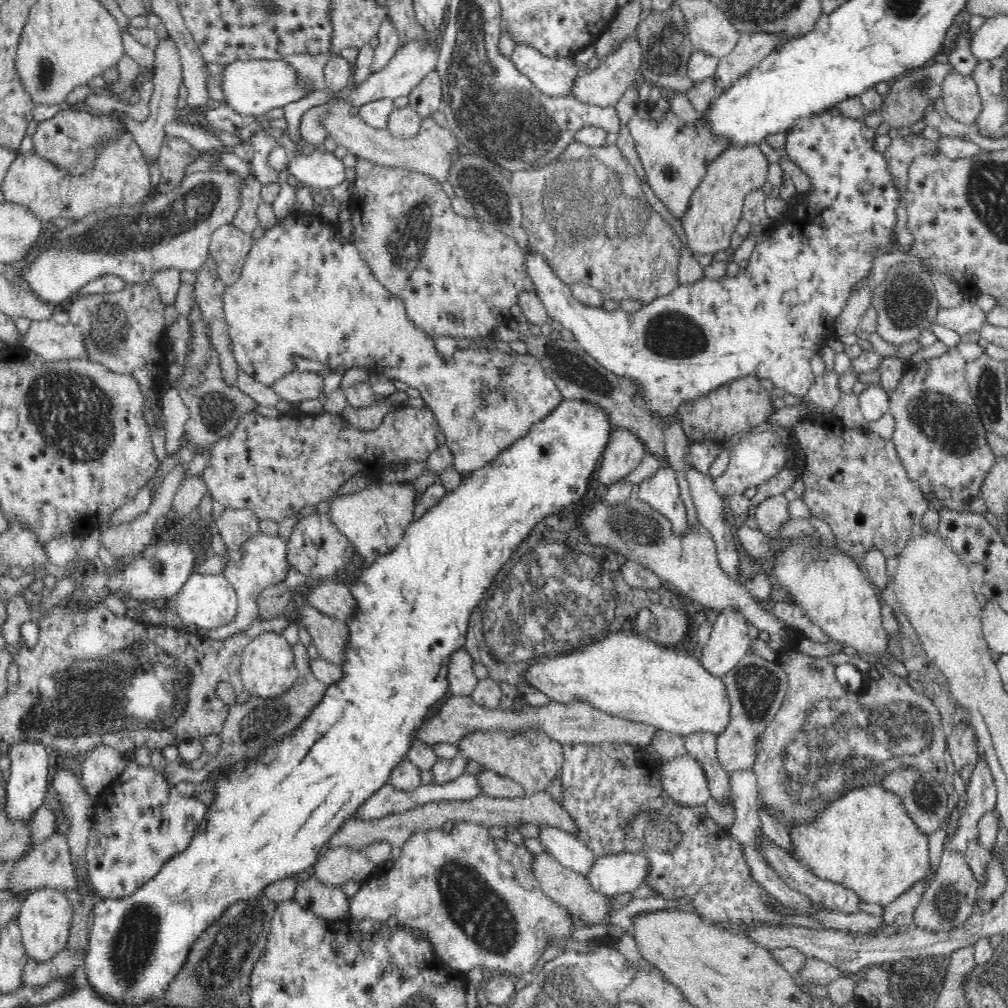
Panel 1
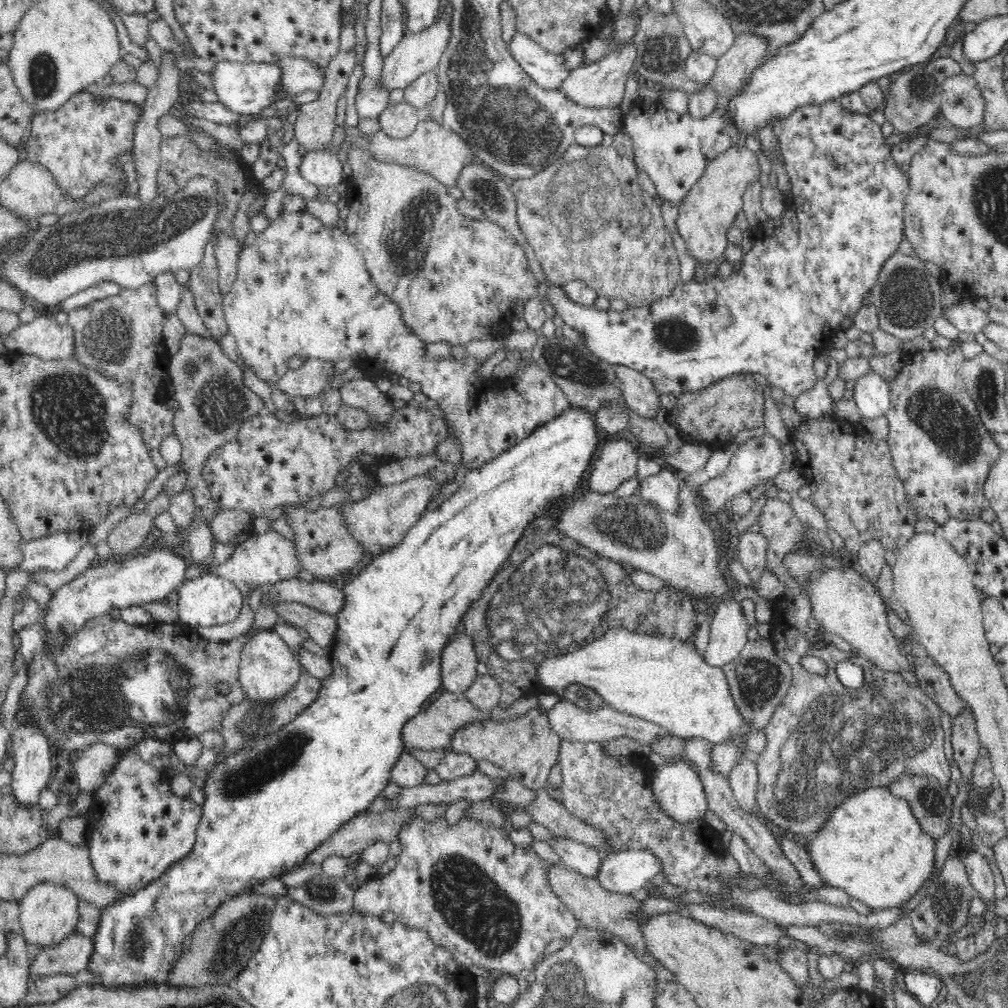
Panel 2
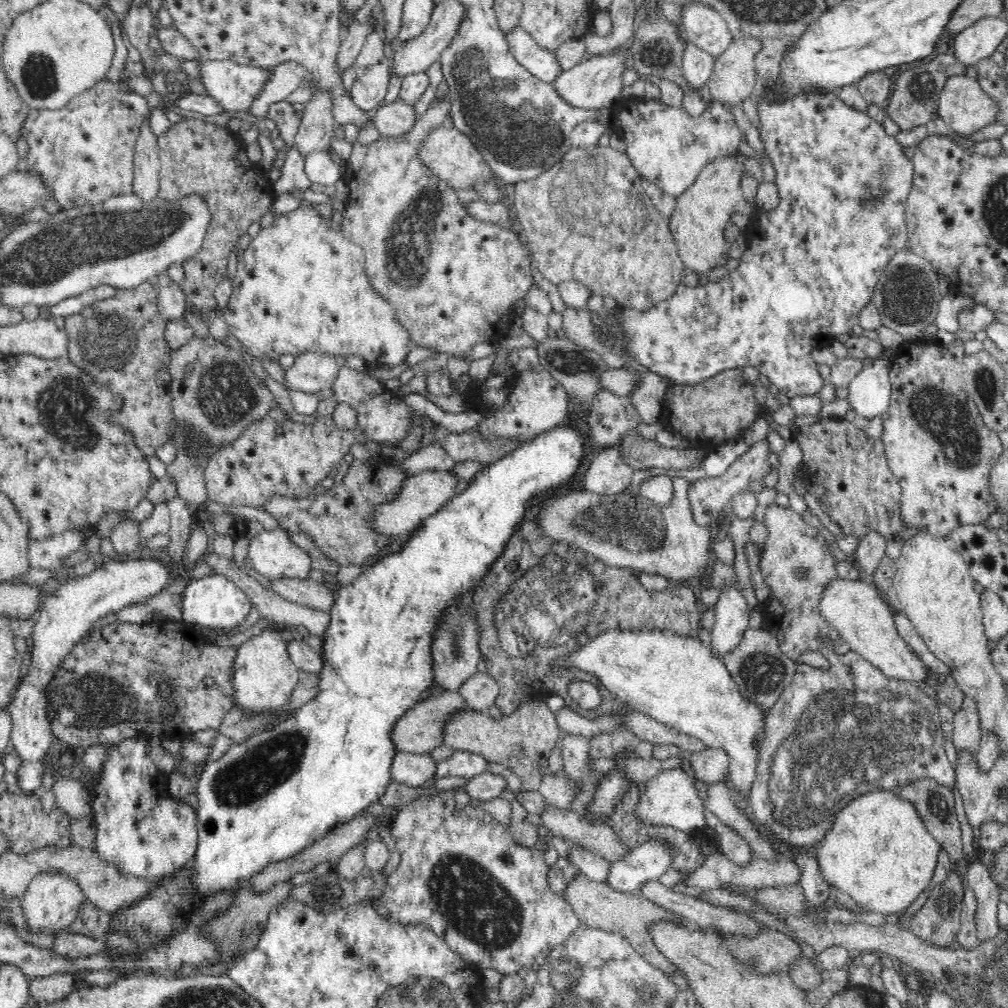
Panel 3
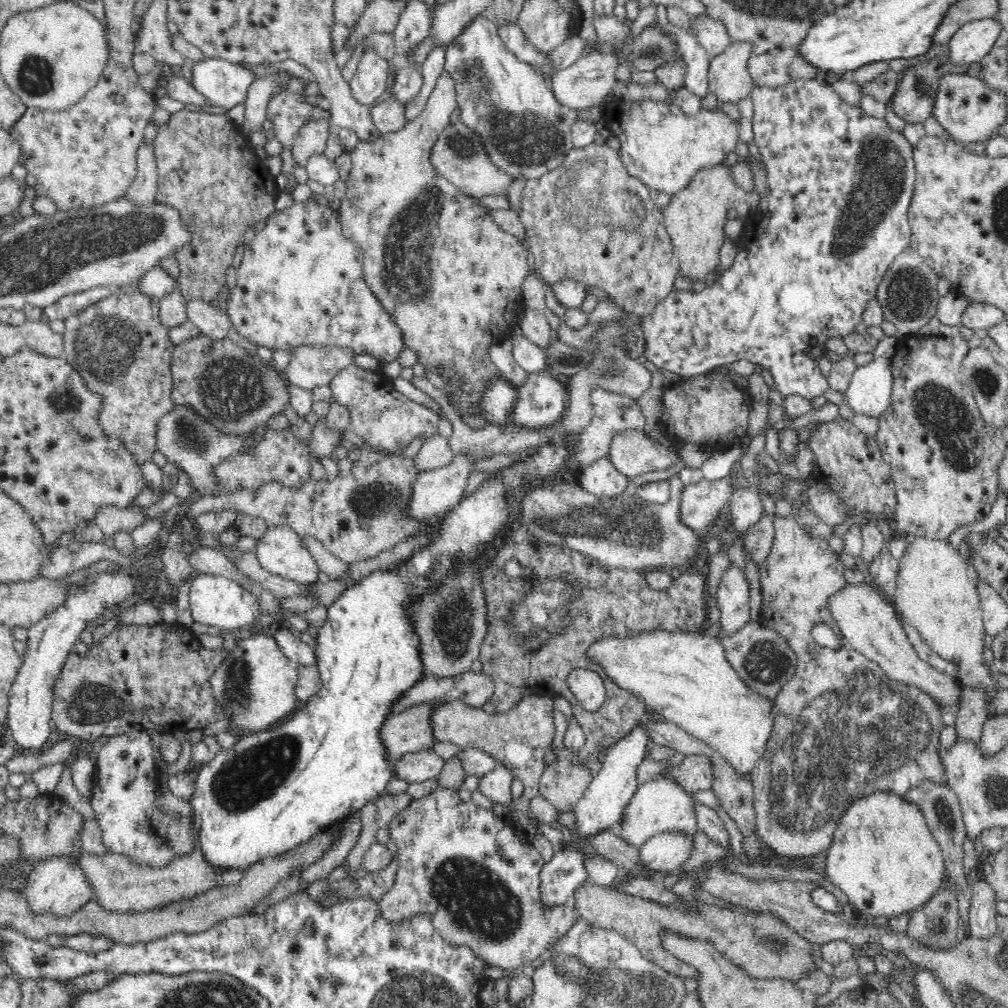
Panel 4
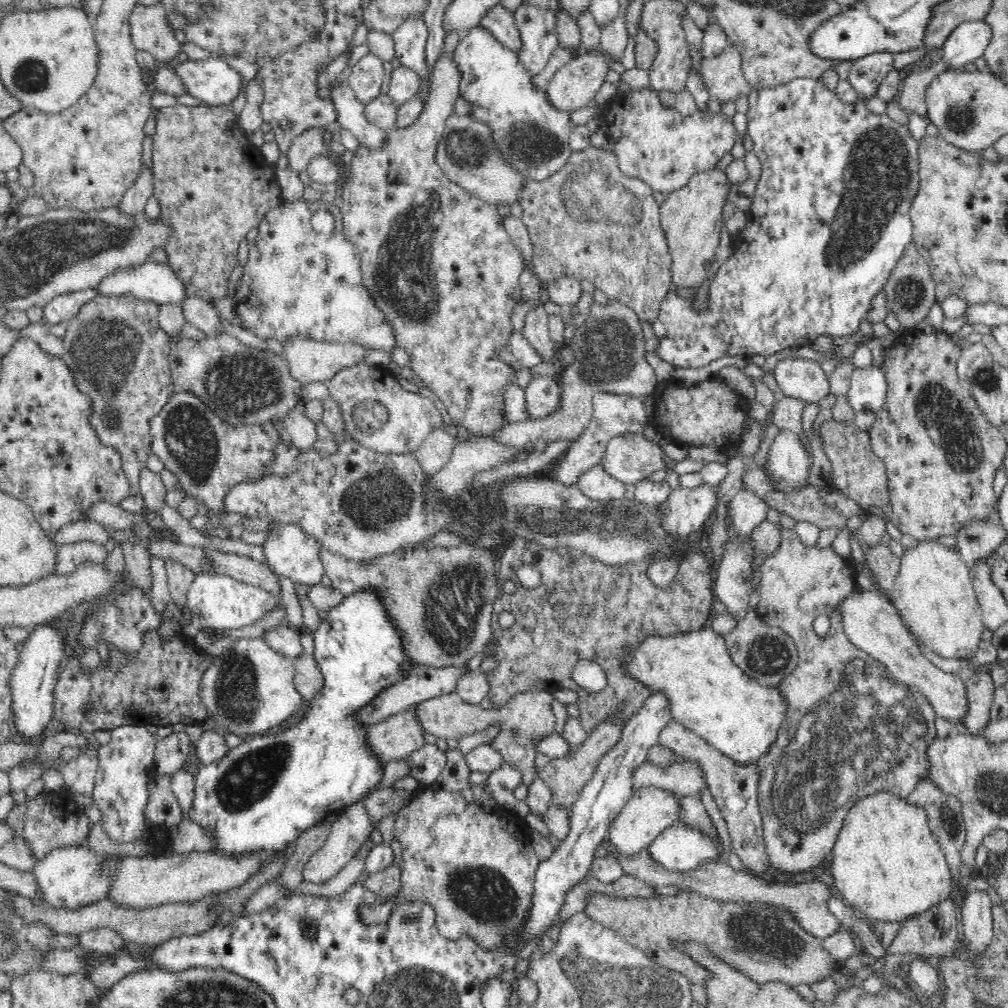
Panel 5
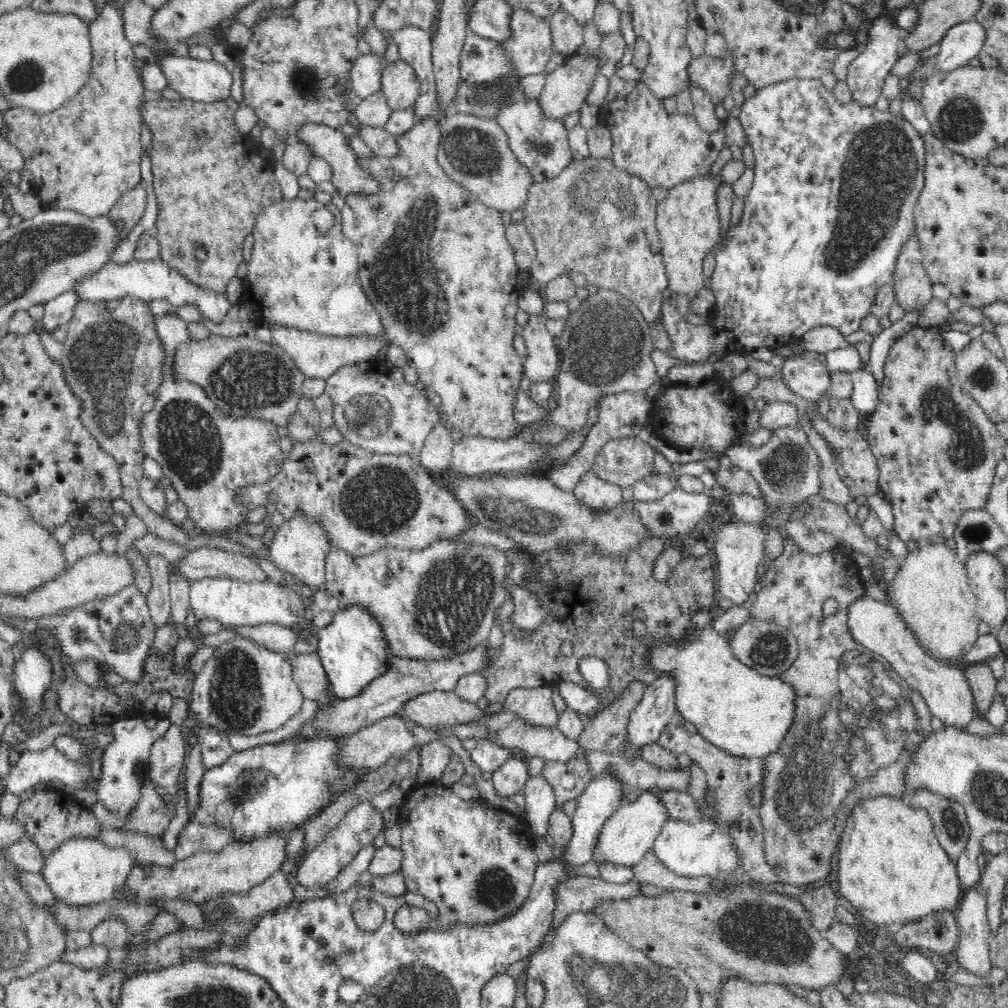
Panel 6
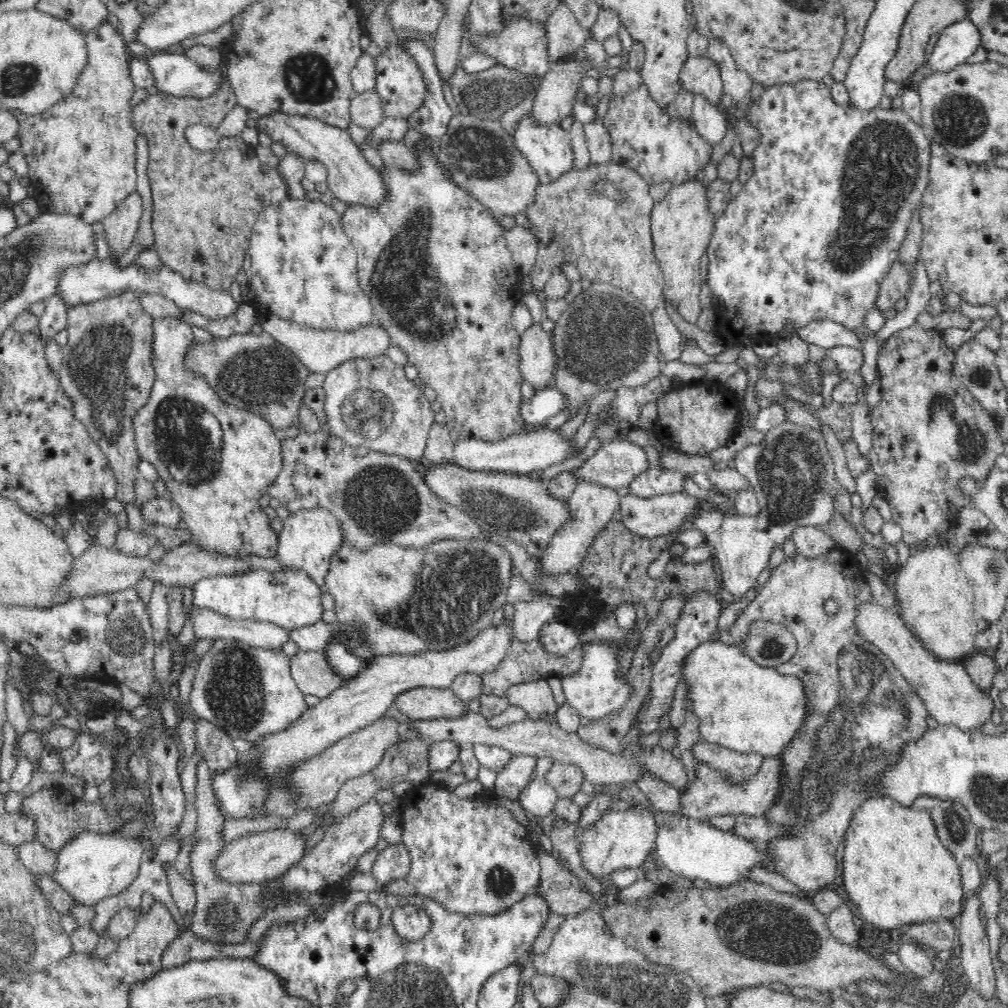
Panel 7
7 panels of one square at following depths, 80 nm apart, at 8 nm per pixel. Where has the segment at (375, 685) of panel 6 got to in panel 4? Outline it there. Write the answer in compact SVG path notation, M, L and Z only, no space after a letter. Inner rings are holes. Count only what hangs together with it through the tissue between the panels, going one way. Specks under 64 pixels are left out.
M426 672L426 676L418 681L399 701L393 706L394 714L402 712L405 708L414 705L442 699L454 694L457 680L436 677Z

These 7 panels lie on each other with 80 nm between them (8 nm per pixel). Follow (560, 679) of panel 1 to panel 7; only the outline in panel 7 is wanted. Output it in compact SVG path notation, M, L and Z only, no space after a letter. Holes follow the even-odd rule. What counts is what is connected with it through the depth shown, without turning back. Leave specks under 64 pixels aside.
M717 634L698 644L682 662L682 679L687 684L685 708L698 719L701 738L739 754L758 754L765 757L780 755L797 736L806 716L806 697L798 677L782 675L774 668L762 667L746 657L738 644L722 642Z

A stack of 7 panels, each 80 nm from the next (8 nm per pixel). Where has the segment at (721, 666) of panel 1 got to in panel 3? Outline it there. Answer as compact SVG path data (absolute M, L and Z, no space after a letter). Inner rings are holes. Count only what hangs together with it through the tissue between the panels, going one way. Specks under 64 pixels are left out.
M734 585L723 587L714 610L710 647L714 657L724 660L725 654L732 652L741 643L748 629L750 613L746 600Z

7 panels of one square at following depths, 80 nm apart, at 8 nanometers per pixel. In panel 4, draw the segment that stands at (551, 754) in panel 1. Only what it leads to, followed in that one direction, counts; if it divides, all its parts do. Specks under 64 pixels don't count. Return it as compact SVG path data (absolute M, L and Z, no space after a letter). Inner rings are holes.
M546 695L526 696L505 713L488 716L482 708L467 705L454 696L433 712L431 727L438 742L450 742L462 749L482 750L499 765L508 768L514 777L522 781L524 787L524 796L516 800L516 808L528 812L528 800L539 795L539 779L547 766L546 752L553 747L556 730L552 699Z

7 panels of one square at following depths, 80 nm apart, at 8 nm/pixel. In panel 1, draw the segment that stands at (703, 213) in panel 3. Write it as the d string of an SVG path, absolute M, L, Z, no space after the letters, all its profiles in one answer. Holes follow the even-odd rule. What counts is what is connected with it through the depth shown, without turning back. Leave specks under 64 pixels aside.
M728 146L713 161L709 163L702 182L695 188L690 199L690 206L686 214L681 218L689 248L700 255L714 255L717 252L729 250L730 236L742 218L744 199L749 192L761 189L767 181L768 167L770 162L762 153L760 147Z

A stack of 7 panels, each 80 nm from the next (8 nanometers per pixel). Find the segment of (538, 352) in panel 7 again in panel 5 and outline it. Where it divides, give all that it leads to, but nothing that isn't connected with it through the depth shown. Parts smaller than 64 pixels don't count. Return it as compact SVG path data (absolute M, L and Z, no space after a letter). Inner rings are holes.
M543 307L534 308L525 317L522 332L532 348L543 357L537 367L531 368L531 374L556 377L555 355L558 345L550 338L548 317Z

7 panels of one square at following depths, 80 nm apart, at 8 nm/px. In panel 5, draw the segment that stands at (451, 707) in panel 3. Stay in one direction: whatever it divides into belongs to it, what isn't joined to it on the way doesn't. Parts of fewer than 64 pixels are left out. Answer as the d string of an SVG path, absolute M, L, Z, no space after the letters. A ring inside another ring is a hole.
M417 707L369 725L367 730L368 745L384 766L398 759L406 760L412 752L426 746L426 731L417 719Z

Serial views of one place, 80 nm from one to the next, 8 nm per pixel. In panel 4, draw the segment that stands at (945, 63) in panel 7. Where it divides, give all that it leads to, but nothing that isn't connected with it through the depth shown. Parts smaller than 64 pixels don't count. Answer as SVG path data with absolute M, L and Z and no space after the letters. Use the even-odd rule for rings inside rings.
M984 18L966 23L946 45L945 57L954 65L968 67L990 54L1002 25L995 18Z

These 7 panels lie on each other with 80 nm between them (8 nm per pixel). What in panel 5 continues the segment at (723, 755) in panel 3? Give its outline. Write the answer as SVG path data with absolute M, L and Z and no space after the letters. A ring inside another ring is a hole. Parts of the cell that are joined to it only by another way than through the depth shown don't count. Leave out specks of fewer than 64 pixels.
M684 758L682 763L658 766L649 762L643 763L634 772L633 786L657 786L674 792L680 797L700 797L700 792L707 788L708 777L702 765L695 759Z

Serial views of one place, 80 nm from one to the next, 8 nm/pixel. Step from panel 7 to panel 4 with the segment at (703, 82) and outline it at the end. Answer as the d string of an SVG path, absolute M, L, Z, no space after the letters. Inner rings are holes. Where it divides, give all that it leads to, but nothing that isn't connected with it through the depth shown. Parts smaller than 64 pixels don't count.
M733 41L723 54L710 62L708 71L709 92L716 95L720 104L737 102L751 96L755 87L752 75L748 70L748 60L752 56L751 42Z

